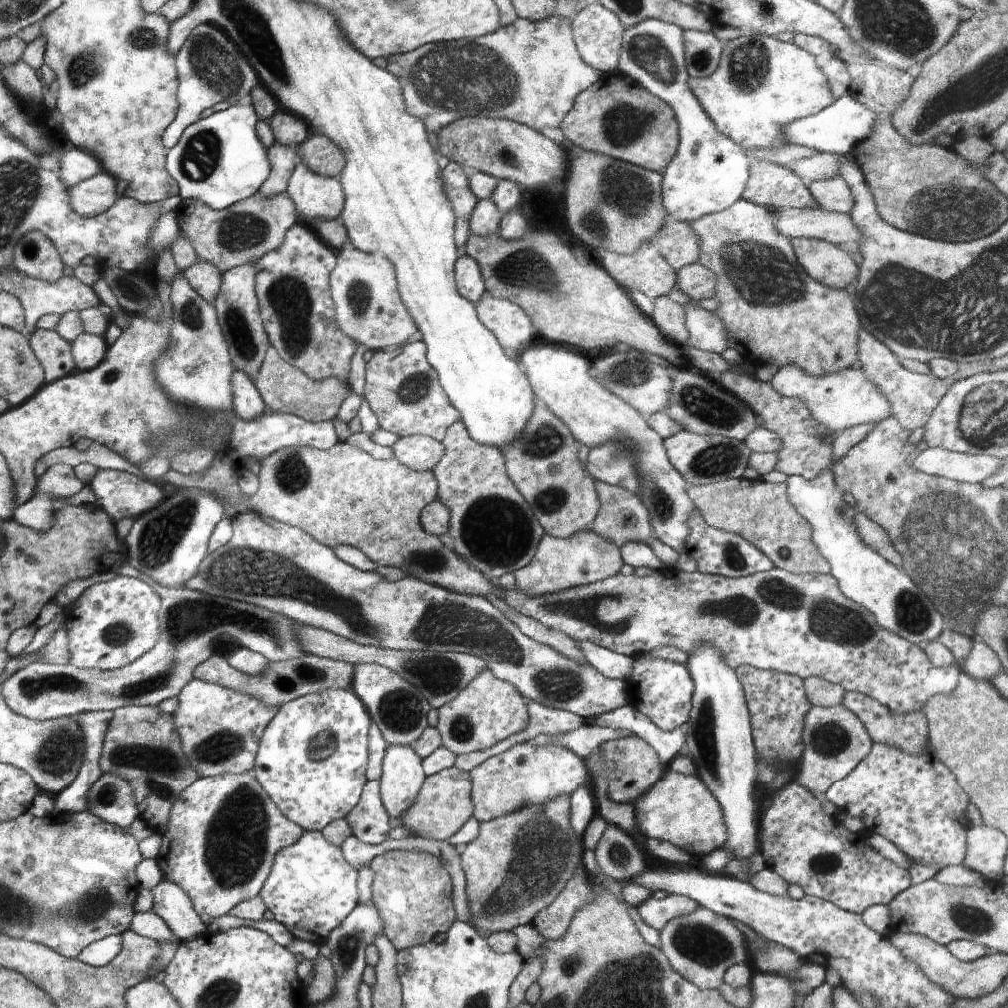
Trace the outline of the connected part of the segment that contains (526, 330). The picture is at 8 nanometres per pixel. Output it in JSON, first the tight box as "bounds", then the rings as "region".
{"bounds":[475,290,536,350],"region":[[[488,290],[475,303],[475,308],[480,322],[494,334],[503,350],[520,350],[536,330],[525,310],[510,300],[490,295]]]}

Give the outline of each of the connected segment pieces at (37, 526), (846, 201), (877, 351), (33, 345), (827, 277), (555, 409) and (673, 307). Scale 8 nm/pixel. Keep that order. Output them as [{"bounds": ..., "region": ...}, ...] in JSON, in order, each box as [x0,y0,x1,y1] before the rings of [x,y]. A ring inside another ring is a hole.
[{"bounds":[10,492,55,535],"region":[[[36,492],[34,496],[24,504],[16,507],[10,520],[19,522],[22,526],[30,527],[37,531],[38,535],[48,532],[52,528],[55,512],[52,512],[54,496],[48,492]]]},{"bounds":[807,175,854,214],"region":[[[840,175],[828,180],[817,180],[807,188],[818,206],[824,210],[849,214],[854,206],[854,194]]]},{"bounds":[858,324,953,432],"region":[[[862,324],[858,332],[858,363],[866,378],[872,380],[880,392],[888,398],[891,416],[908,432],[914,432],[922,428],[928,422],[930,415],[934,412],[936,406],[948,388],[953,384],[952,380],[942,380],[931,375],[923,375],[909,371],[901,365],[901,360],[878,338],[871,335]]]},{"bounds":[28,326,78,384],"region":[[[34,326],[28,340],[32,352],[42,365],[46,384],[52,384],[78,370],[72,344],[62,338],[57,329],[42,330]]]},{"bounds":[791,238,859,290],"region":[[[792,238],[791,242],[798,262],[812,280],[842,290],[858,276],[859,266],[838,246],[810,238]]]},{"bounds":[517,344,695,554],"region":[[[548,344],[521,351],[517,359],[536,398],[568,425],[578,443],[596,448],[606,442],[620,442],[620,448],[632,448],[629,450],[630,455],[632,452],[639,453],[634,468],[640,482],[641,501],[648,511],[653,528],[652,534],[678,554],[686,552],[686,541],[690,541],[688,516],[695,506],[686,494],[687,482],[668,460],[663,438],[646,424],[644,416],[636,414],[632,406],[624,404],[618,396],[610,394],[602,384],[598,384],[588,372],[588,360],[576,352],[564,352],[562,348]]]},{"bounds":[651,296,688,345],"region":[[[660,296],[654,300],[654,312],[651,320],[658,326],[662,336],[676,345],[687,344],[688,327],[684,316],[684,307],[672,301],[668,296]]]}]

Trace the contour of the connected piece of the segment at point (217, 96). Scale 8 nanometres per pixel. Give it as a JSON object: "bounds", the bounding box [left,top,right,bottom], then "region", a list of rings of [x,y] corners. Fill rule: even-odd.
{"bounds":[162,24,259,149],"region":[[[199,24],[188,34],[186,42],[174,57],[178,70],[178,114],[162,135],[162,144],[171,149],[178,144],[182,132],[191,124],[198,122],[206,108],[220,102],[234,105],[244,96],[251,94],[252,88],[259,84],[259,75],[250,66],[239,48],[214,24]]]}

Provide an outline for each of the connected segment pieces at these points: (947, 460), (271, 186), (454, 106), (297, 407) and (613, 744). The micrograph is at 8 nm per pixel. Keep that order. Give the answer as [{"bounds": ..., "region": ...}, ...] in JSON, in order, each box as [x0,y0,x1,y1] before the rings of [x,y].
[{"bounds":[912,446,1000,484],"region":[[[932,446],[921,451],[912,466],[914,470],[932,476],[974,484],[988,478],[1000,466],[1000,459],[990,458],[986,454],[968,455]]]},{"bounds":[259,142,301,198],"region":[[[274,142],[272,146],[267,148],[268,158],[270,158],[270,176],[260,186],[259,192],[262,196],[272,198],[272,196],[287,190],[288,180],[298,163],[301,162],[296,154],[297,148],[298,144],[282,146],[278,142]]]},{"bounds":[386,14,602,137],"region":[[[552,14],[540,22],[517,18],[493,33],[450,42],[426,43],[416,50],[388,57],[386,70],[392,72],[402,88],[406,110],[421,119],[429,137],[442,126],[466,116],[506,118],[528,125],[536,131],[544,126],[559,127],[575,98],[602,76],[601,70],[582,60],[572,36],[572,18]]]},{"bounds":[254,345,351,422],"region":[[[270,345],[266,350],[266,356],[262,360],[262,366],[254,378],[254,384],[264,400],[267,410],[274,412],[288,412],[310,422],[332,421],[336,416],[340,404],[350,394],[351,387],[338,382],[338,378],[326,378],[322,382],[314,382],[304,376],[302,370],[294,368],[284,362],[274,346]]]},{"bounds":[595,735,668,804],"region":[[[636,735],[630,736],[630,738],[607,740],[595,750],[600,752],[600,758],[604,762],[606,794],[612,802],[618,804],[632,803],[655,782],[658,782],[664,776],[665,768],[668,767],[660,762],[658,754],[654,752],[655,748]]]}]

